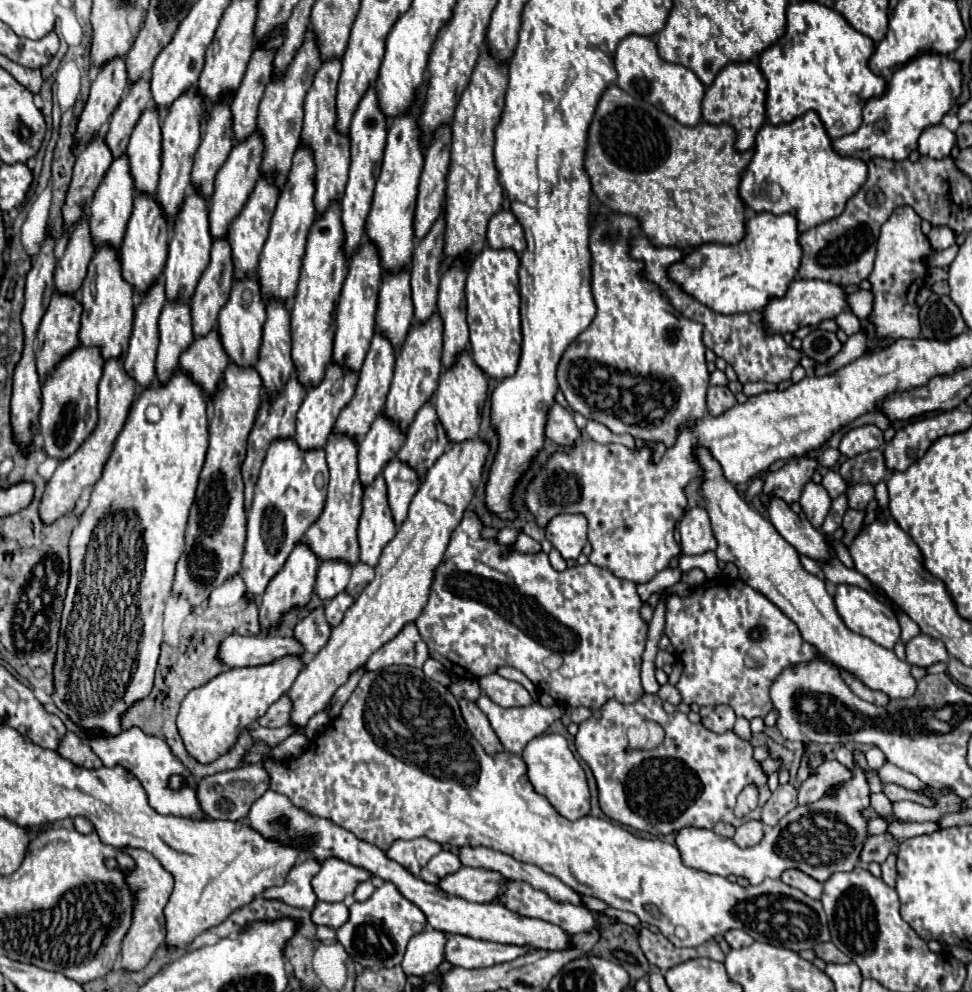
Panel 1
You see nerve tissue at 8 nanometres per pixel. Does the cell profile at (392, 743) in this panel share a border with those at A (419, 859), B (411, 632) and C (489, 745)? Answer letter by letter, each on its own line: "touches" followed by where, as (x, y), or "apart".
A: touches (413, 838)
B: touches (393, 664)
C: touches (472, 735)

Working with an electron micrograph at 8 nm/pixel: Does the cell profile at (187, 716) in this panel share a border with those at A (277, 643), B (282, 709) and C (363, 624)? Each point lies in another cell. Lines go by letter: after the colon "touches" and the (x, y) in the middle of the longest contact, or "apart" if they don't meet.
A: touches (269, 662)
B: touches (270, 705)
C: touches (297, 676)

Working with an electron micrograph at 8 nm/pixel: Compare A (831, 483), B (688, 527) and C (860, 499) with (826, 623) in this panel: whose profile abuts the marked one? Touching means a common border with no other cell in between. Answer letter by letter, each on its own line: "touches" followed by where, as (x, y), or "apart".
A: apart
B: touches (711, 529)
C: apart

